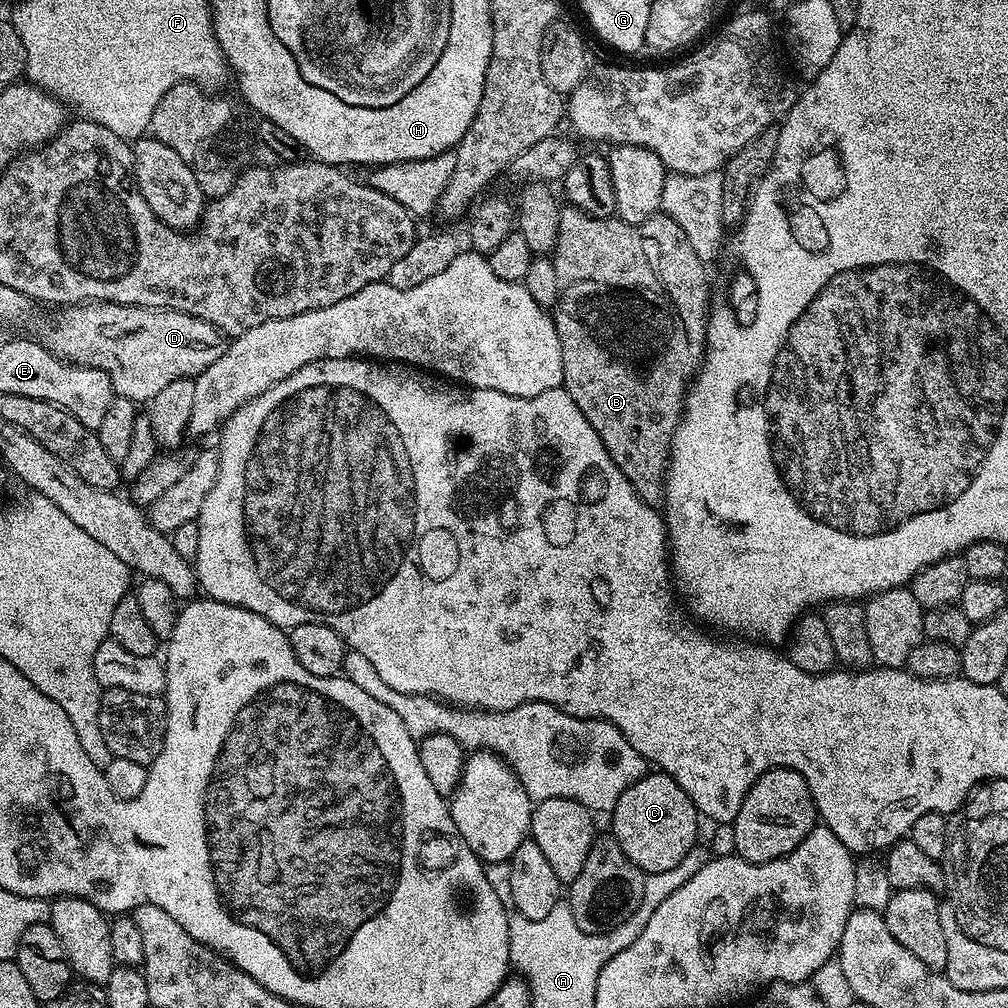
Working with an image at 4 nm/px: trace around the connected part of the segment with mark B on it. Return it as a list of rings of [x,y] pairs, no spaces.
[[[568,206],[561,211],[558,222],[556,246],[550,253],[554,274],[558,274],[558,298],[556,299],[555,322],[558,342],[562,346],[563,388],[574,398],[574,406],[586,416],[586,422],[594,428],[598,438],[606,446],[610,458],[626,474],[630,486],[644,503],[656,506],[664,494],[664,478],[668,467],[668,449],[674,430],[680,424],[684,410],[684,398],[690,381],[697,375],[704,358],[704,332],[708,329],[708,280],[704,277],[705,261],[700,260],[687,241],[686,234],[665,214],[657,214],[641,224],[628,224],[619,218],[593,218],[577,207]]]

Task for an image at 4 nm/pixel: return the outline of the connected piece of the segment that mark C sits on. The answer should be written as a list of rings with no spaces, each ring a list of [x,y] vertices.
[[[659,770],[649,771],[620,795],[610,819],[610,832],[616,837],[618,846],[622,846],[626,858],[646,874],[673,869],[698,844],[696,831],[701,821],[694,802],[672,776]]]

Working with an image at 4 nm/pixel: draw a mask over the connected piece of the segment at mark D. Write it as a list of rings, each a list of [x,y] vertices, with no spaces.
[[[85,302],[61,307],[59,312],[60,328],[49,330],[48,340],[46,339],[48,351],[70,364],[102,370],[110,378],[113,393],[116,396],[125,396],[127,400],[151,402],[158,390],[170,386],[170,382],[195,378],[214,366],[214,362],[222,358],[226,347],[224,333],[219,332],[210,322],[194,318],[185,312],[171,312],[168,308]]]

